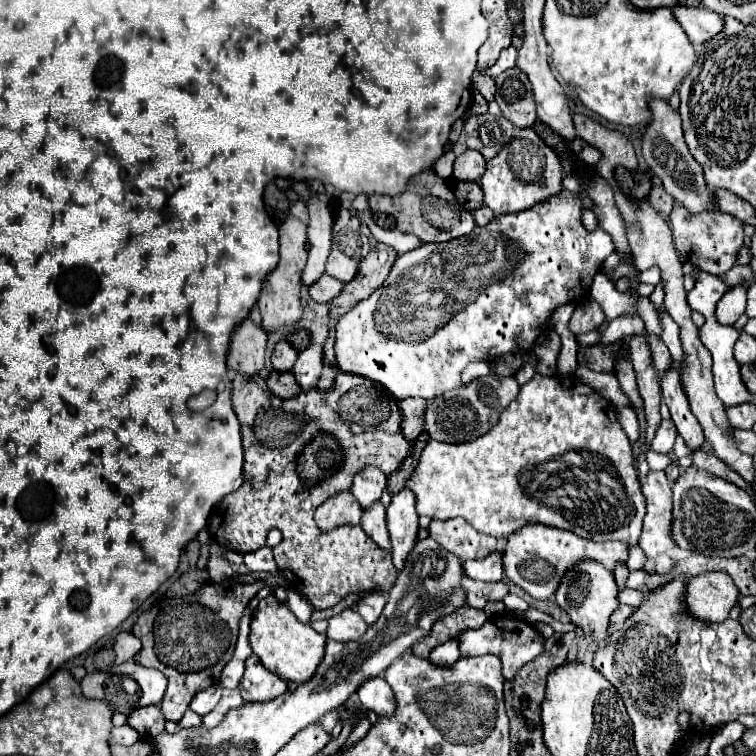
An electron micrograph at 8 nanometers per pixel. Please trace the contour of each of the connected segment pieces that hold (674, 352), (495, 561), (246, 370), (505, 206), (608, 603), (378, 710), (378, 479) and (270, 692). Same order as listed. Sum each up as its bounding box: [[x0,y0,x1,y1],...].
[[662,311,684,361],[464,551,504,581],[228,319,268,377],[480,129,562,213],[556,561,620,647],[358,677,396,717],[352,469,386,509],[238,657,288,703]]

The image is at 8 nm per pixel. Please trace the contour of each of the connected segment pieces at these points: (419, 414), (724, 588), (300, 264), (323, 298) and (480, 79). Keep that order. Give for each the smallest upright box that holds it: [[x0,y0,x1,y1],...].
[[398,397,426,441],[684,573,738,623],[258,215,306,331],[310,275,344,303],[474,71,496,101]]

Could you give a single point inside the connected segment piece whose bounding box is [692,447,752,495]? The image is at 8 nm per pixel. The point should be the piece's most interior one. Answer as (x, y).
(703, 459)

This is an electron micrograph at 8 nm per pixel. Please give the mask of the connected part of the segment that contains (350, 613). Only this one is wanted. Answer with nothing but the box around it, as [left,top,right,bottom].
[328,609,368,643]

